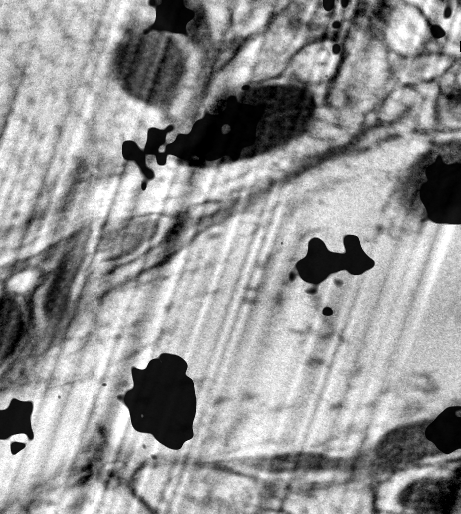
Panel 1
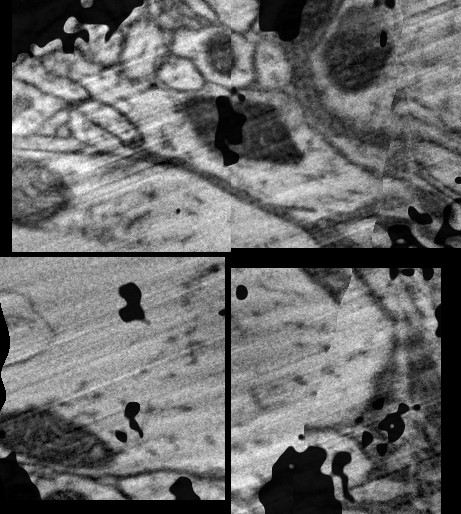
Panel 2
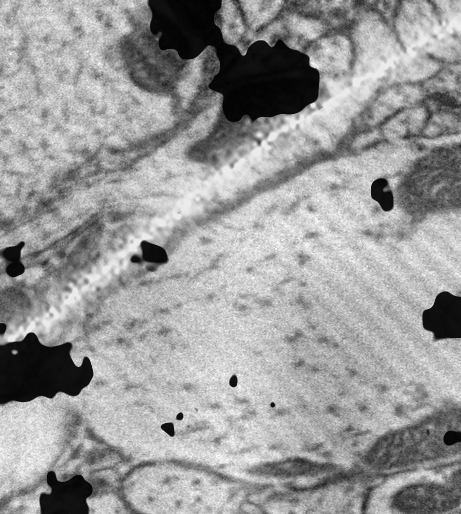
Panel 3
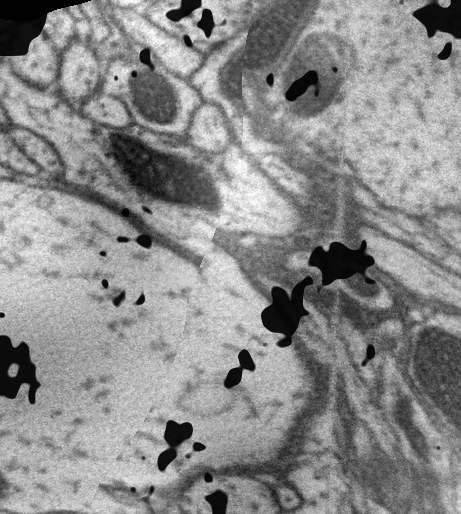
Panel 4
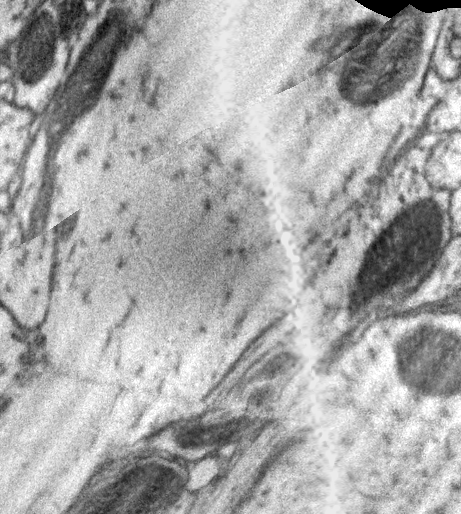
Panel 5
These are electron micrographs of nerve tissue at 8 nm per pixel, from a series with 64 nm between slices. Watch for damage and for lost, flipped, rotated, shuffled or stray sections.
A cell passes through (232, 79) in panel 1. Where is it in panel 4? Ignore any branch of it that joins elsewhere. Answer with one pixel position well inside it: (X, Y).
(161, 101)

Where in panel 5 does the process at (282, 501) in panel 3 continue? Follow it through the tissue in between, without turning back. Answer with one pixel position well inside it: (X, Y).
(5, 138)

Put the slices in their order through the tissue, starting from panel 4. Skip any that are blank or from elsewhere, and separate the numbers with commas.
4, 2, 3, 1, 5

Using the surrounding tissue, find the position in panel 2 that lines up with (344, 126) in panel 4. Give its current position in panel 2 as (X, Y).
(404, 49)

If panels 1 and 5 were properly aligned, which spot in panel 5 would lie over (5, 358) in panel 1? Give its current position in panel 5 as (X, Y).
(123, 477)

